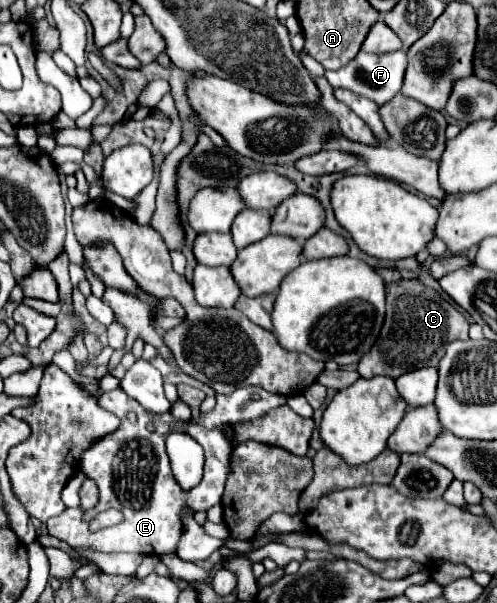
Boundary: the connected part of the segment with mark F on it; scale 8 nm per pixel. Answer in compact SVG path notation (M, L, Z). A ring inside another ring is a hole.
M361 51L361 53L357 53L355 59L351 59L341 69L325 71L325 77L333 89L349 89L357 95L363 95L363 97L375 101L377 105L385 105L401 91L405 69L407 69L407 55L403 51L383 53L383 55L371 55L371 53Z

